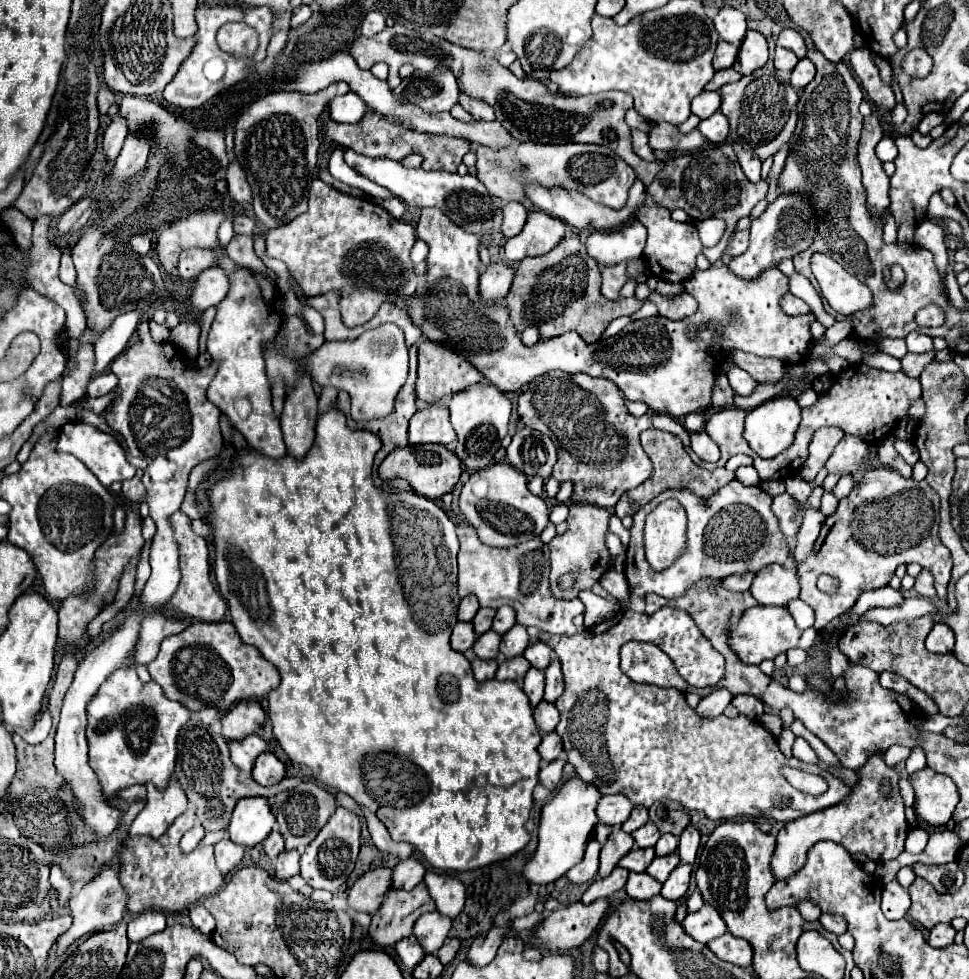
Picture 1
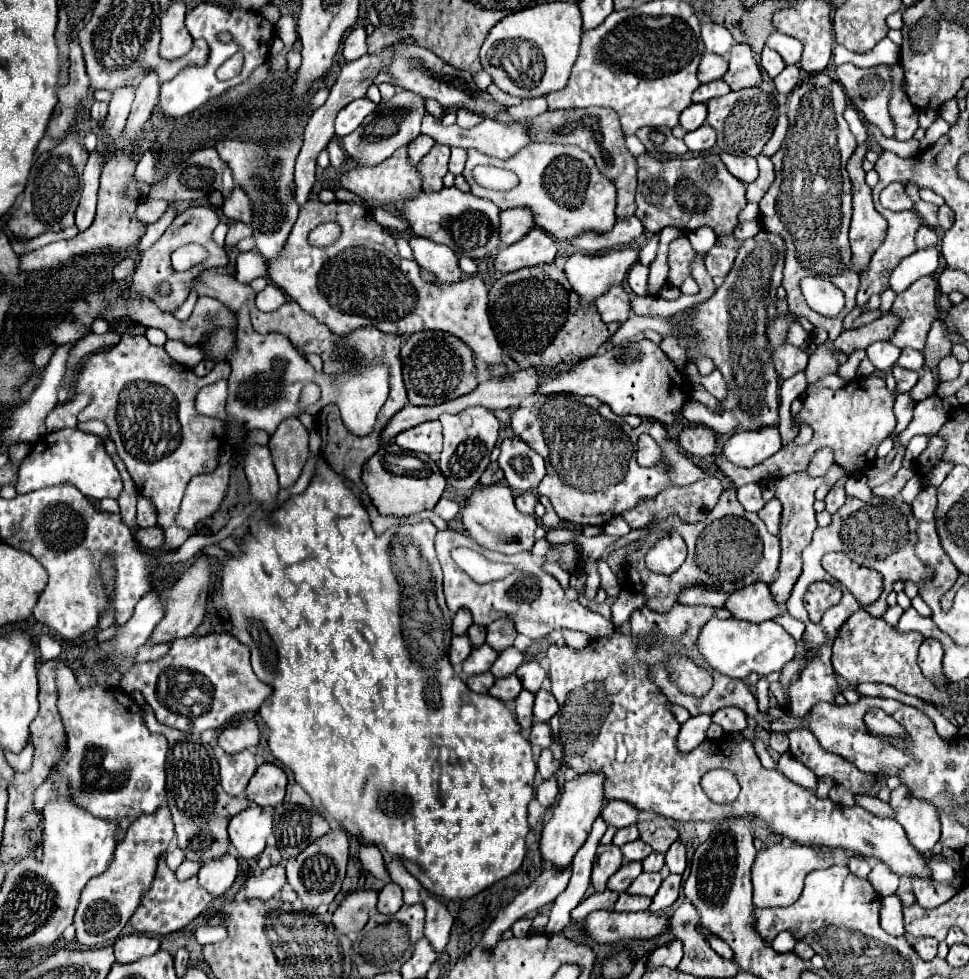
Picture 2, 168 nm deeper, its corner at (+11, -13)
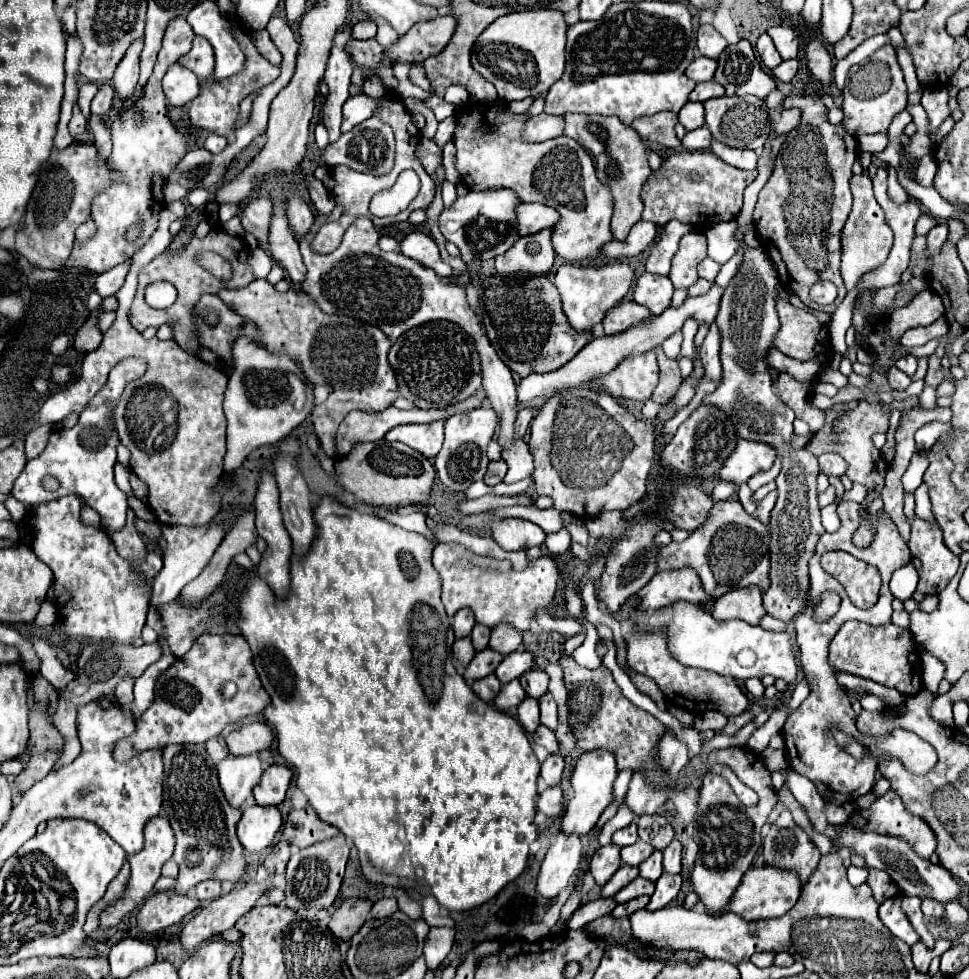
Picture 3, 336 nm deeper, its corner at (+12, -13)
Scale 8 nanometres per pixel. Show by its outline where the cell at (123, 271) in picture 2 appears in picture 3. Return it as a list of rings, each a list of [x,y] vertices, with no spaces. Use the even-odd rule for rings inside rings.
[[[113,267],[105,273],[101,273],[97,277],[97,283],[95,283],[95,291],[101,295],[101,297],[109,297],[109,295],[115,295],[115,291],[119,291],[119,287],[123,285],[125,281],[125,271],[121,267]]]

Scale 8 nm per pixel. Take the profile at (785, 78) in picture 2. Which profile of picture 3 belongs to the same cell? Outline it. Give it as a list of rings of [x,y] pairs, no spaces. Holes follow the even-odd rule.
[[[789,59],[789,61],[783,61],[781,65],[777,65],[777,67],[773,69],[773,75],[775,75],[777,79],[781,79],[783,83],[789,83],[789,81],[795,77],[797,69],[799,69],[797,59]]]

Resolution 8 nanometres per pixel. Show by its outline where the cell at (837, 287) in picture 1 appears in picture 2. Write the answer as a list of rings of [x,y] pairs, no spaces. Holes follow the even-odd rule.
[[[820,277],[802,279],[802,293],[806,297],[808,307],[818,311],[820,315],[836,317],[844,307],[842,291],[830,281],[824,281]]]

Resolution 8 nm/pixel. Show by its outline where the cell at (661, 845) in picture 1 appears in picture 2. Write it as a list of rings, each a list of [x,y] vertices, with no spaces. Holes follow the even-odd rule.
[[[650,853],[644,861],[642,861],[642,865],[644,865],[644,871],[646,873],[654,873],[654,871],[660,871],[662,867],[664,867],[664,855],[662,853]]]

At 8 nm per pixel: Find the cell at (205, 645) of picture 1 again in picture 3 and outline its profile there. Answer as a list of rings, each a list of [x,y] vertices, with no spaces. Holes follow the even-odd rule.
[[[205,633],[193,643],[193,647],[183,657],[175,659],[175,663],[165,673],[159,675],[159,679],[155,683],[155,701],[141,715],[141,719],[137,719],[137,731],[129,739],[131,745],[121,745],[121,741],[117,743],[115,759],[127,761],[137,751],[155,749],[155,747],[163,749],[165,745],[171,745],[171,743],[175,743],[175,745],[205,743],[207,739],[221,735],[229,725],[241,721],[249,715],[261,713],[267,707],[267,703],[269,703],[269,695],[263,689],[259,675],[253,667],[253,659],[251,659],[247,641],[241,635],[231,635],[231,633],[223,633],[223,635]]]

